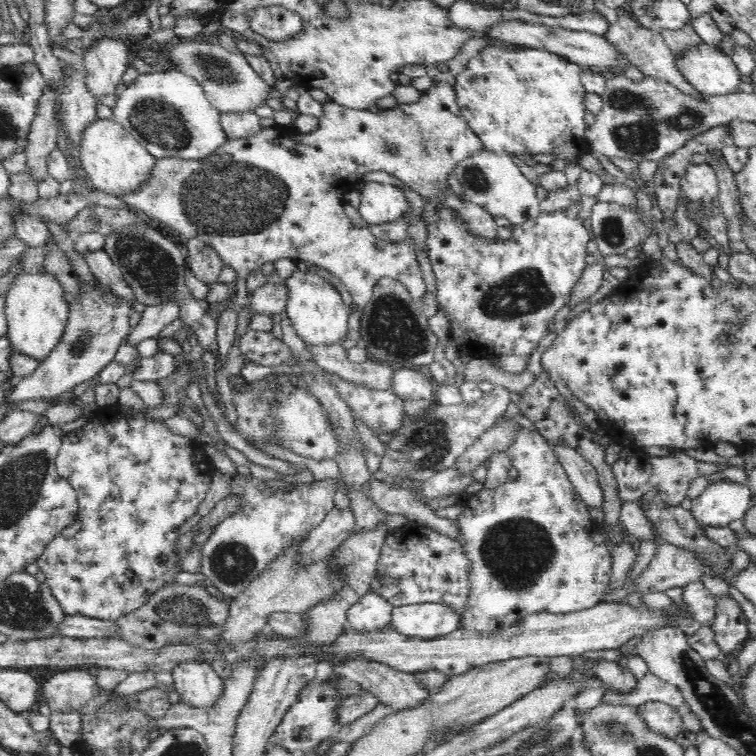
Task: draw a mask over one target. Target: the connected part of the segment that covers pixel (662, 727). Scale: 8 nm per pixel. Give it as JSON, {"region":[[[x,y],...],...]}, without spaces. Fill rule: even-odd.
{"region":[[[648,700],[639,706],[642,718],[656,732],[674,738],[683,728],[682,716],[674,711],[672,705],[658,700]]]}

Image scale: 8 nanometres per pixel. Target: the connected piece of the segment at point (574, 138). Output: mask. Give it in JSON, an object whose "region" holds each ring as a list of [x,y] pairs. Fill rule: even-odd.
{"region":[[[489,45],[483,48],[480,53],[469,60],[466,69],[456,76],[456,96],[457,103],[462,111],[462,116],[466,118],[469,125],[473,128],[473,131],[481,138],[484,148],[491,150],[492,152],[505,152],[506,154],[516,155],[520,157],[532,156],[534,154],[550,154],[558,160],[568,160],[568,158],[580,157],[586,150],[587,143],[585,140],[585,130],[587,126],[584,123],[584,103],[582,98],[586,91],[580,83],[581,68],[579,65],[569,62],[568,59],[551,54],[550,52],[542,52],[536,49],[528,48],[504,48]]]}

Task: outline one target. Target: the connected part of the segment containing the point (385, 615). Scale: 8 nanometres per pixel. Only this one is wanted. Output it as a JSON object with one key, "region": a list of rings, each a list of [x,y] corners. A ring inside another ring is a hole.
{"region":[[[371,590],[350,607],[347,620],[356,631],[380,631],[390,624],[393,608],[387,598]]]}

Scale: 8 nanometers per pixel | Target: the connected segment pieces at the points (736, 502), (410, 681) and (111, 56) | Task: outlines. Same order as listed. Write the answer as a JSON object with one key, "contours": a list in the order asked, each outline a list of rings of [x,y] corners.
{"contours":[[[[719,481],[692,500],[690,512],[701,527],[722,528],[741,519],[752,507],[752,492],[746,486]]],[[[366,659],[349,660],[347,663],[335,668],[335,672],[353,678],[362,685],[364,690],[372,693],[380,704],[386,706],[388,712],[400,712],[418,708],[423,705],[438,689],[428,688],[424,685],[415,673],[405,673],[394,670],[392,667],[380,663],[373,663]]],[[[102,39],[98,41],[93,47],[90,47],[88,52],[85,52],[83,58],[84,70],[86,71],[85,78],[83,78],[86,91],[100,103],[100,96],[110,96],[116,94],[118,84],[122,82],[122,75],[126,72],[129,58],[131,54],[126,48],[126,40],[116,39]]]]}

